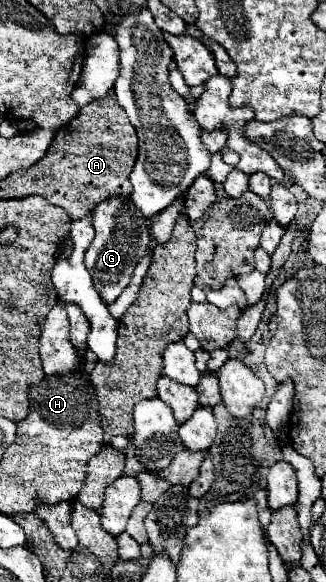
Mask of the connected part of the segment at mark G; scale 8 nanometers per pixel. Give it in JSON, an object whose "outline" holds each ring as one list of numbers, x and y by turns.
{"outline":[[110,197,102,201,102,205,94,207,94,231,96,237,92,245,86,249,84,265,92,275,94,287,100,293,102,301,110,305,130,283,138,259,142,259,142,255,148,249,150,233,146,227,146,217,138,215,138,209,124,197]]}

